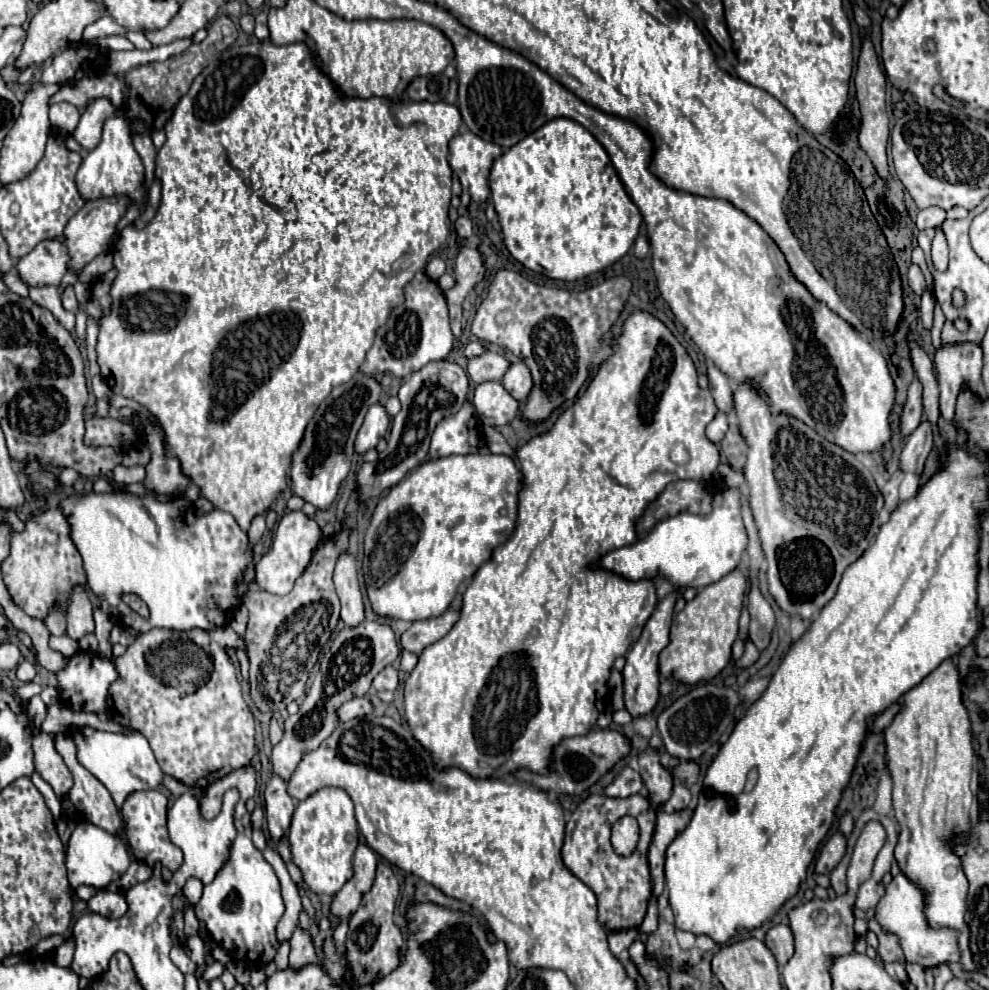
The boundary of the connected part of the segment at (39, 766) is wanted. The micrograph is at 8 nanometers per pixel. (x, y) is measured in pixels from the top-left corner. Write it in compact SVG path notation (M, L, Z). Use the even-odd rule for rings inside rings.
M34 730L32 750L36 772L52 786L58 798L68 794L68 790L72 788L72 774L66 768L62 756L56 752L54 738L42 730Z

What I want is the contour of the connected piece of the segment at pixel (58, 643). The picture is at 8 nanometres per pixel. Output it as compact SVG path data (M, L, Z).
M50 636L50 648L62 652L66 658L74 656L78 652L78 642L74 642L70 636Z

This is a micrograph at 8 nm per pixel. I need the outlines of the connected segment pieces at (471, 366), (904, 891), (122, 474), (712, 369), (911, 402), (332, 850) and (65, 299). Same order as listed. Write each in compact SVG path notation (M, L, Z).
M486 350L482 356L468 360L466 372L472 382L480 384L480 382L488 382L488 380L502 380L502 376L508 372L508 368L510 368L510 362L502 354Z
M904 874L896 876L888 886L886 894L880 898L874 910L876 922L882 926L884 932L890 932L898 938L900 948L906 956L906 962L914 962L926 968L934 968L944 962L958 962L960 948L958 948L958 934L952 928L930 930L924 916L924 892L912 884Z
M122 464L114 468L114 480L120 484L134 484L134 482L142 482L144 480L144 468L142 466L132 466L132 468L124 468Z
M708 364L708 378L710 378L710 394L716 402L716 408L724 414L732 412L732 388L726 374L722 374L714 364Z
M912 380L910 388L908 388L908 400L902 412L902 434L908 436L912 434L918 424L922 422L922 388L920 388L920 380Z
M320 788L308 800L300 800L292 816L288 842L292 860L302 870L306 886L316 894L334 896L352 878L352 856L358 844L358 826L348 792L342 788Z
M69 286L64 290L62 294L62 305L66 310L70 310L70 312L78 312L78 308L80 308L80 304L78 304L78 300L76 300L76 296L74 296L74 290L69 288Z

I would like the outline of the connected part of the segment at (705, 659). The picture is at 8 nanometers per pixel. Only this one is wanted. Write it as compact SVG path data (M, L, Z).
M738 568L722 580L702 588L672 622L670 642L658 656L660 676L680 684L698 684L702 680L712 680L722 672L730 662L732 644L738 636L738 618L746 590L748 580Z

